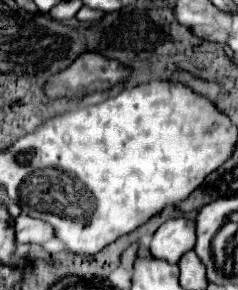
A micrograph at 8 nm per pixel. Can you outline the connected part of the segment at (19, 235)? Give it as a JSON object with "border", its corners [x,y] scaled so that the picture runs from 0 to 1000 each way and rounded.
{"border":[[[84,738],[67,752],[67,834],[76,841],[185,841],[210,821],[227,821],[227,800],[202,766],[126,752],[109,738]]]}

